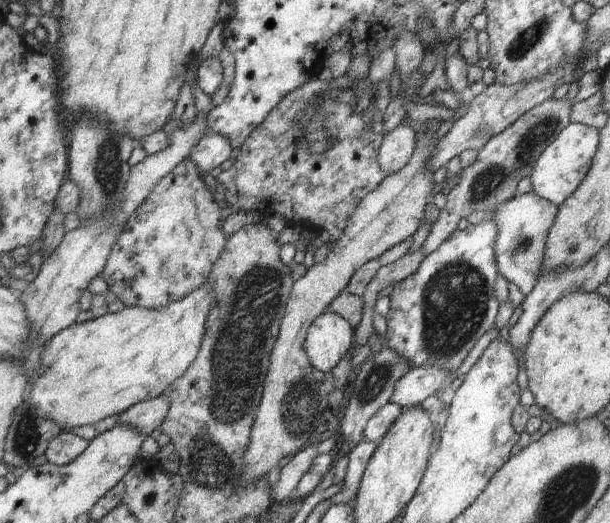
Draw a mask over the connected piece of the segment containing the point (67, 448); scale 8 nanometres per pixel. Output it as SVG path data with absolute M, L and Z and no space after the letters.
M61 432L49 443L46 452L47 461L62 466L70 464L78 455L87 449L89 442L72 432Z

